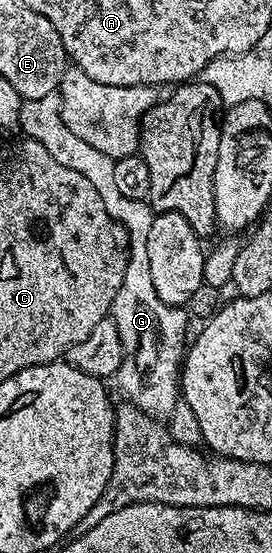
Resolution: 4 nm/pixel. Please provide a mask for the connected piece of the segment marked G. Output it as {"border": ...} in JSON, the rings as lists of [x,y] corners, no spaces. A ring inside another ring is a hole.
{"border":[[[58,91],[43,94],[43,98],[26,100],[21,105],[19,128],[28,139],[39,142],[39,146],[47,149],[47,154],[59,162],[59,166],[67,166],[71,170],[83,174],[91,186],[95,186],[99,198],[103,198],[103,206],[107,206],[107,214],[115,222],[123,226],[129,235],[129,261],[127,274],[123,274],[123,286],[119,286],[119,294],[115,294],[115,302],[111,319],[115,322],[115,330],[119,330],[119,338],[123,342],[126,361],[117,373],[116,383],[121,383],[125,391],[124,399],[148,416],[169,418],[176,409],[179,399],[179,381],[187,339],[185,331],[191,325],[191,317],[184,307],[165,304],[155,294],[155,286],[151,282],[151,262],[147,262],[147,234],[151,231],[151,222],[155,215],[148,200],[127,198],[119,190],[115,182],[115,160],[97,150],[74,133],[63,122],[60,114],[60,94]]]}

